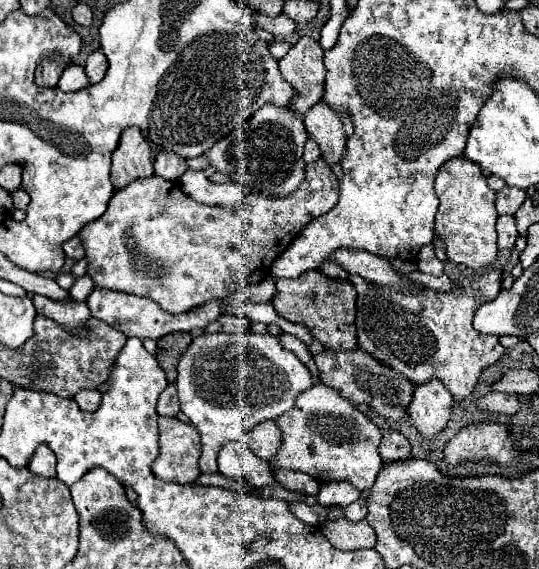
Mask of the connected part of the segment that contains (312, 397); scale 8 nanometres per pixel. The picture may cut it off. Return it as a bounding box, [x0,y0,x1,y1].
[269,384,383,492]

